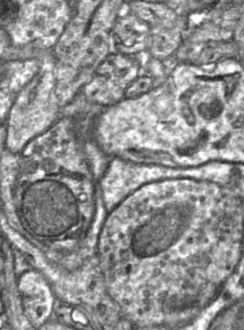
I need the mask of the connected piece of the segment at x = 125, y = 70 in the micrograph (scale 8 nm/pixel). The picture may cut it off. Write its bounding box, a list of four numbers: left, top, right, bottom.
[82,53,141,107]

